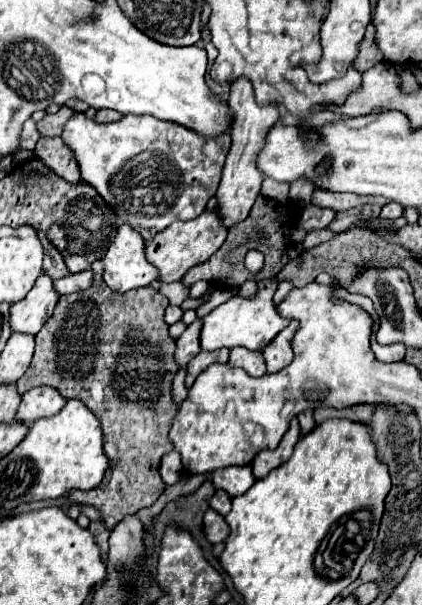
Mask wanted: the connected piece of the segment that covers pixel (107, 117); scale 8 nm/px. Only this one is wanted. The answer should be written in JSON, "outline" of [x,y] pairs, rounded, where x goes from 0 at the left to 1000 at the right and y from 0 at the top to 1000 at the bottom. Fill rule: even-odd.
{"outline":[[[237,180],[237,183],[223,190],[223,200],[227,200],[227,203],[265,203],[265,200],[280,200],[280,197],[289,197],[289,187],[265,183],[265,180]]]}

